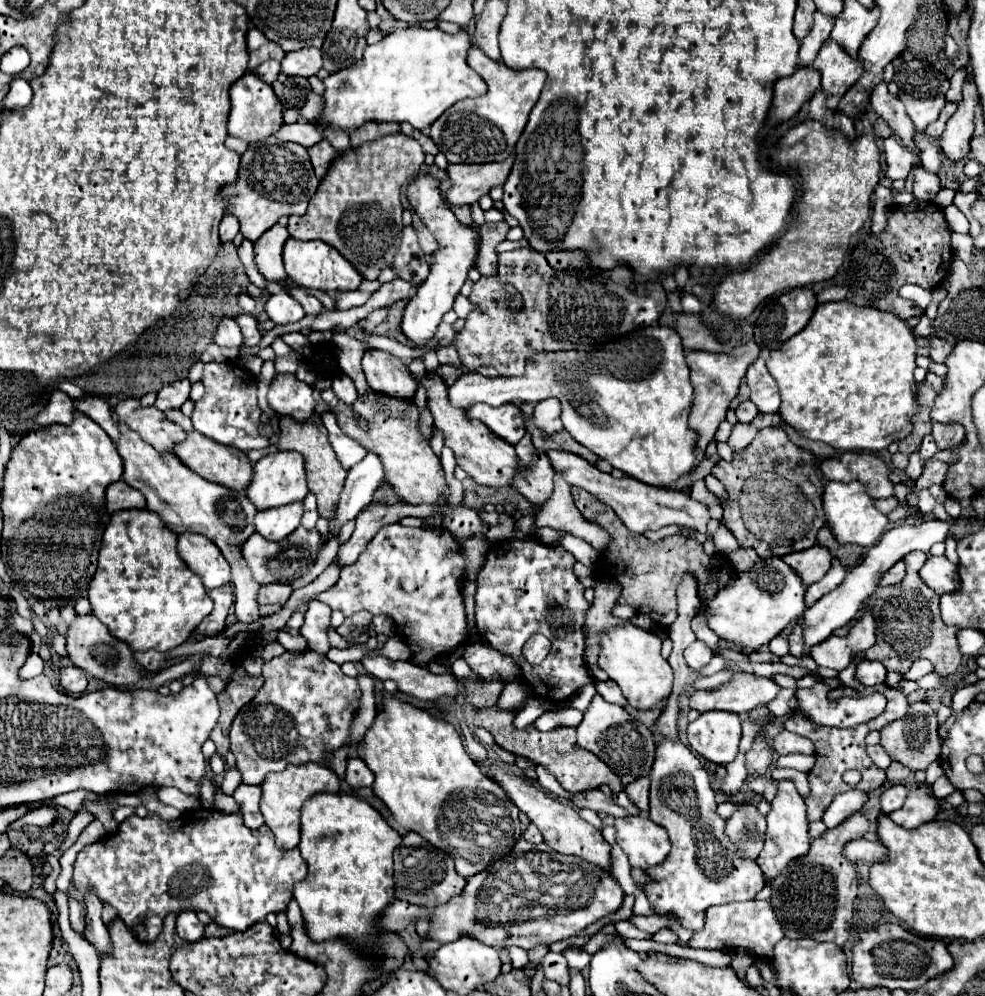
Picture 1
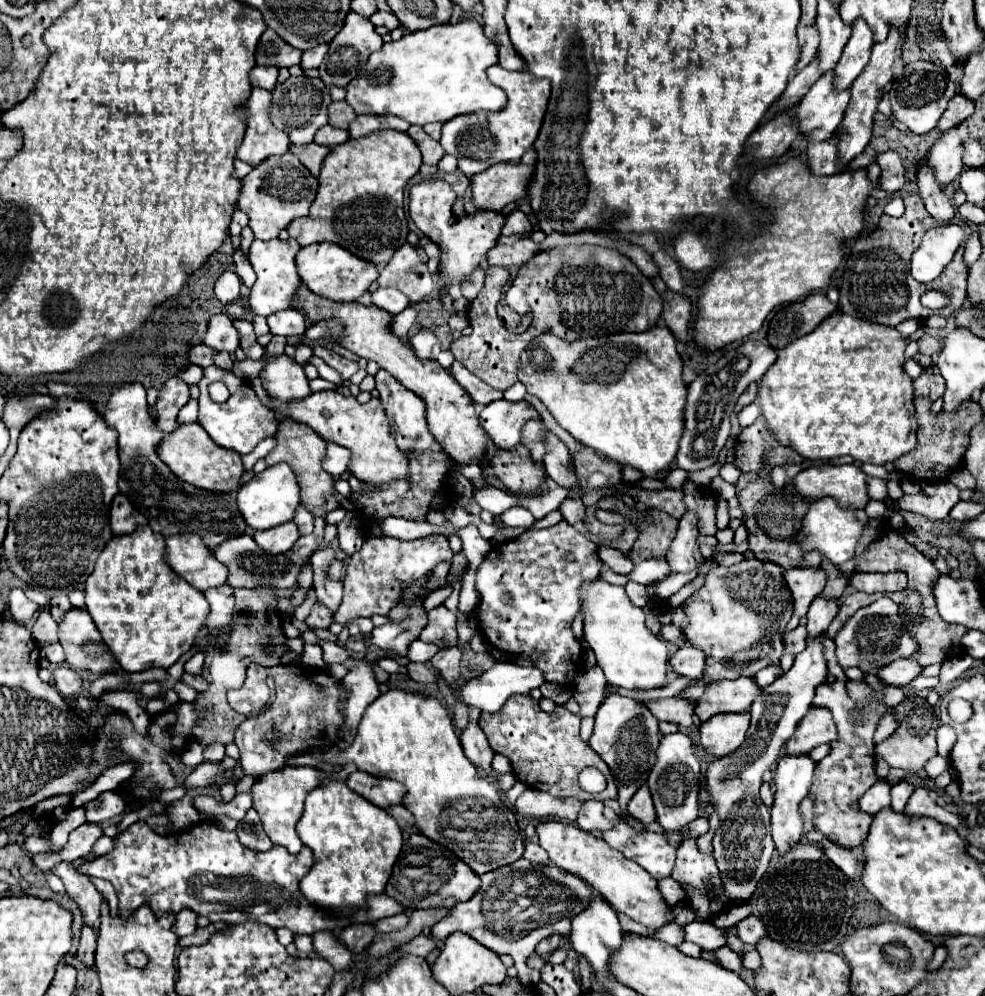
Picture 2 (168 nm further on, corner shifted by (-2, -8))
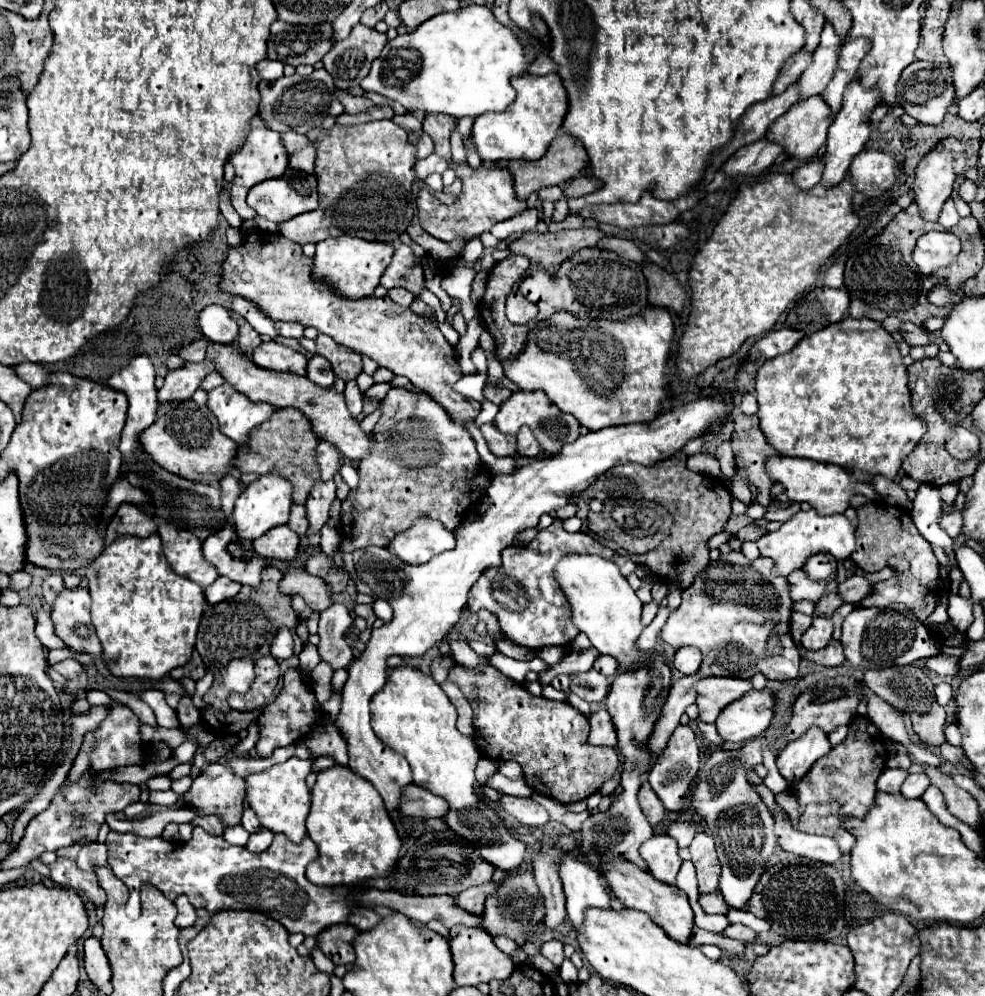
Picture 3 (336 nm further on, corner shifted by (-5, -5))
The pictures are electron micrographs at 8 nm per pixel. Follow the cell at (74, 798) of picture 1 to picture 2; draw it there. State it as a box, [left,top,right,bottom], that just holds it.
[86,792,126,824]

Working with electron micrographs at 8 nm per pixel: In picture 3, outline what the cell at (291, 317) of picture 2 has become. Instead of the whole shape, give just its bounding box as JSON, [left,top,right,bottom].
[275,321,305,339]

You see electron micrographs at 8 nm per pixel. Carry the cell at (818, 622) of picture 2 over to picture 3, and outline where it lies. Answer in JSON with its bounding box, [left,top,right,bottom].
[801,617,833,649]

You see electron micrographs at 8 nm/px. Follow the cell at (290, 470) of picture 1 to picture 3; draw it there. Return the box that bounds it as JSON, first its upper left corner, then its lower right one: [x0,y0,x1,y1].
[233,471,293,539]

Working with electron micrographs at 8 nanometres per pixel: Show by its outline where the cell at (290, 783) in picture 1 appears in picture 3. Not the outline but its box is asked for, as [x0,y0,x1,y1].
[245,757,313,843]

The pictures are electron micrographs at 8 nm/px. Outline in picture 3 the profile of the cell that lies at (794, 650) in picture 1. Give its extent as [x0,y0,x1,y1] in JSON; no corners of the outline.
[791,613,813,643]

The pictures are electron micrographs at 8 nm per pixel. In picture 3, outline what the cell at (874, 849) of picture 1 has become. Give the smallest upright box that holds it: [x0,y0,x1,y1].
[773,811,841,865]

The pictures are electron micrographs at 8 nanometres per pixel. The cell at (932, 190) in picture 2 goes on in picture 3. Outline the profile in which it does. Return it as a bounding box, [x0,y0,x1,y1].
[939,199,961,229]

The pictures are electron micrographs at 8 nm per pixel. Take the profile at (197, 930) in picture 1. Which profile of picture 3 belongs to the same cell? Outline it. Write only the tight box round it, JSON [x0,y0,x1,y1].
[173,897,197,929]

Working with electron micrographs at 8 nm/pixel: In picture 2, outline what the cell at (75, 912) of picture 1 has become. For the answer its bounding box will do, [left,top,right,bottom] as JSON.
[78,926,96,968]

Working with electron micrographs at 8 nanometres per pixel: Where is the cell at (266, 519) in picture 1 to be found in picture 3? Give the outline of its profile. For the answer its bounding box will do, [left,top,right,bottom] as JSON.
[253,525,299,561]

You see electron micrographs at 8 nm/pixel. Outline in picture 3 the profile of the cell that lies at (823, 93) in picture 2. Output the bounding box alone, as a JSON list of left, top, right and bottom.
[767,95,835,161]

